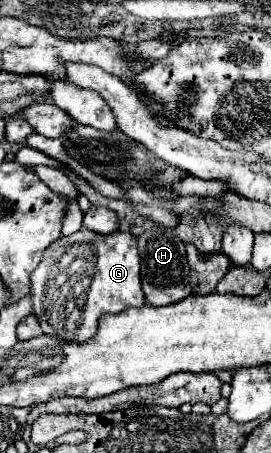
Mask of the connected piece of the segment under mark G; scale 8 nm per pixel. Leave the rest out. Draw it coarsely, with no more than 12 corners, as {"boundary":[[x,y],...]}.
{"boundary":[[81,229],[31,273],[43,333],[97,335],[143,307],[137,239]]}

